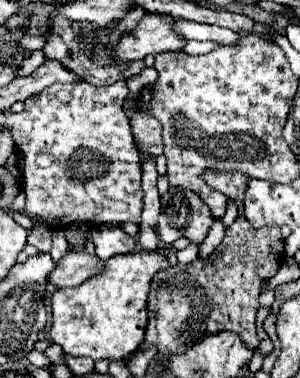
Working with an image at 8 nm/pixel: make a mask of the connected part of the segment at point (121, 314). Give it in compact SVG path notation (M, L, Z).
M156 251L152 253L132 253L132 255L116 255L104 261L104 269L96 275L92 275L88 281L84 281L78 287L64 287L54 291L52 295L52 329L50 337L52 343L60 345L64 353L72 357L90 357L94 361L98 359L110 359L110 361L120 361L128 357L132 351L138 349L140 341L144 339L144 329L146 329L146 299L148 299L148 289L154 273L162 271L168 267L166 255L160 255Z

